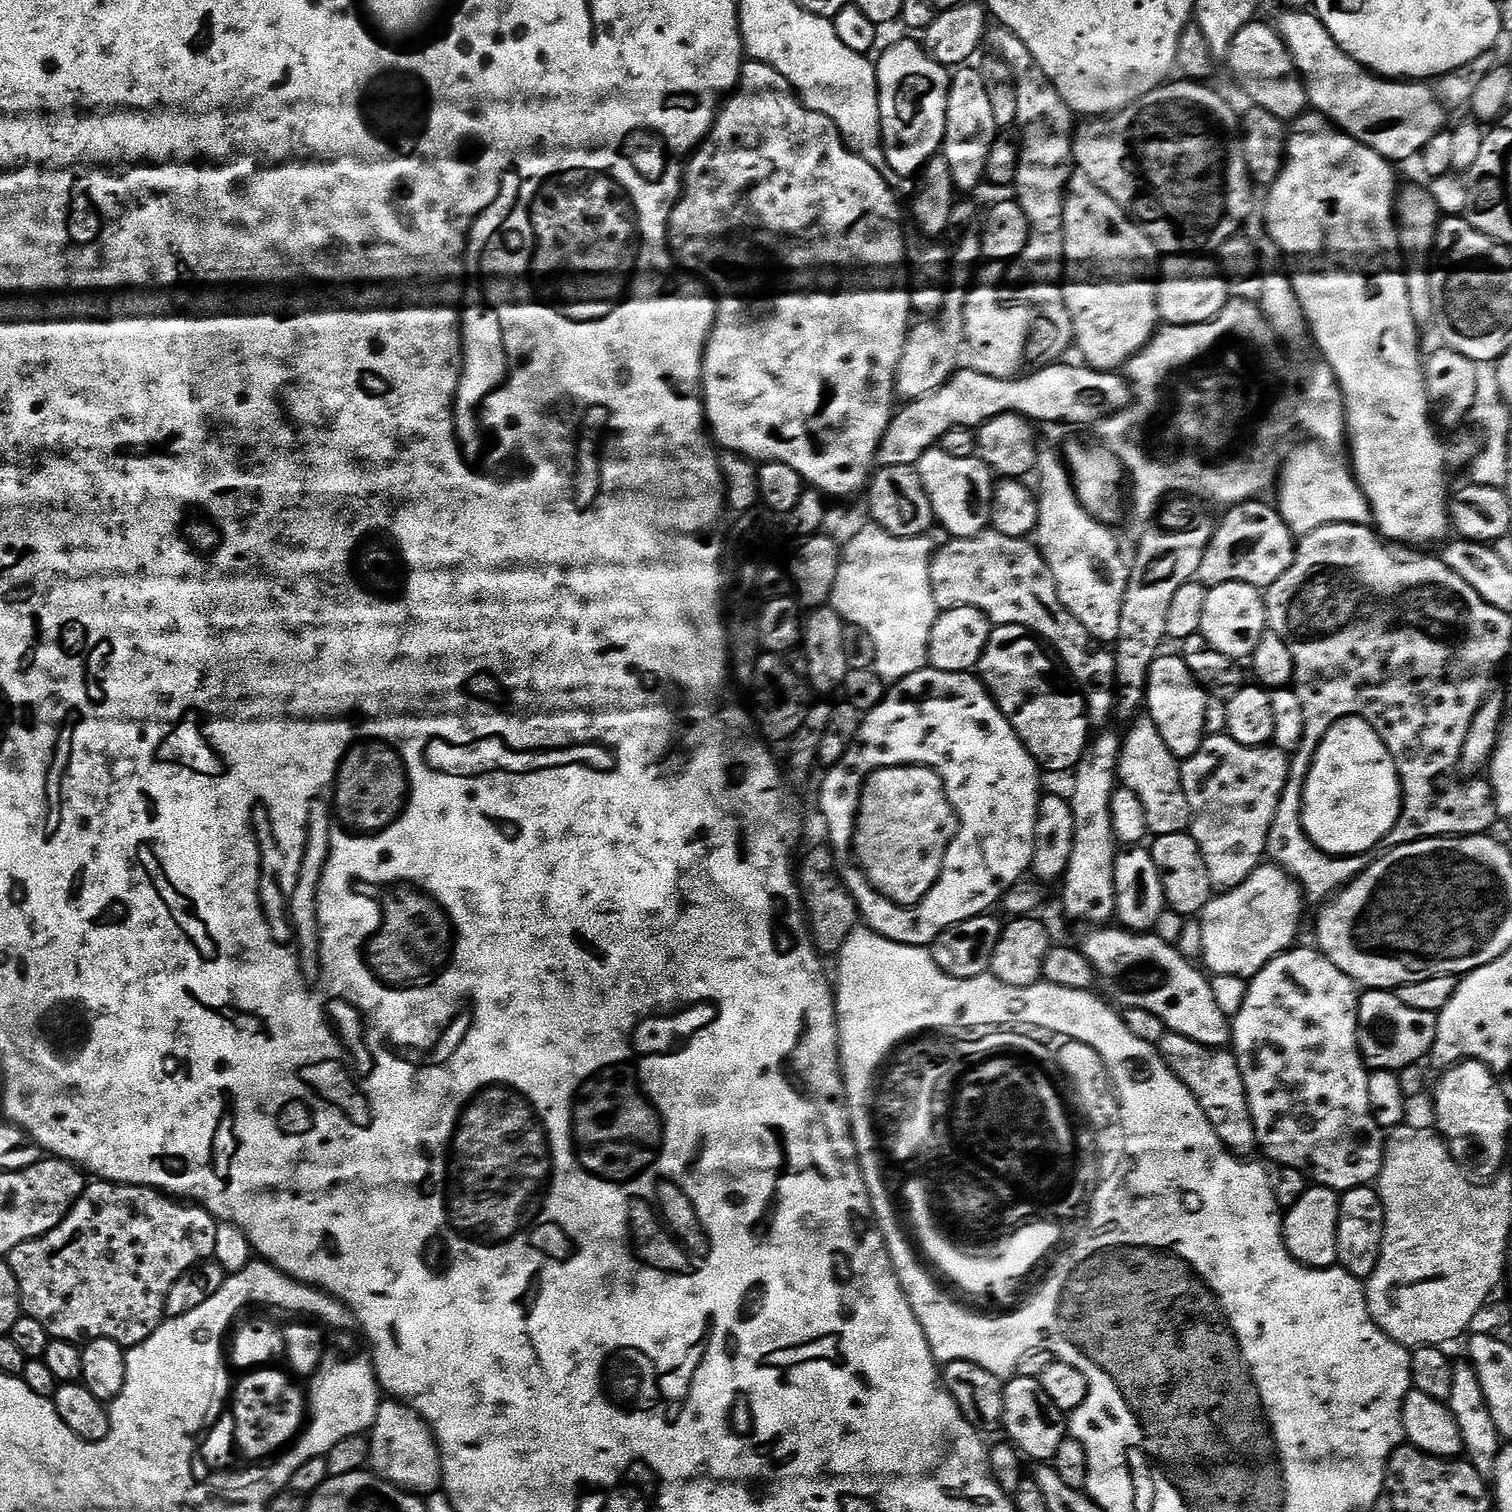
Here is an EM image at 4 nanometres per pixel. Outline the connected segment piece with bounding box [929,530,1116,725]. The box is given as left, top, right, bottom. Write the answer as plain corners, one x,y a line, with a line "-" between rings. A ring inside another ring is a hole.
985,530
972,536
969,540
955,538
947,541
945,548
935,549
932,565
930,566
930,586
934,590
934,602
937,609
954,610
955,608
976,608
988,616
993,625
1017,624
1029,628
1035,636
1050,645
1051,651
1058,657
1067,675
1078,685
1081,692
1086,694
1086,707
1089,721
1093,725
1104,724
1114,716
1116,698
1113,688
1116,682
1116,657
1107,647
1096,646
1091,634
1062,606
1058,598
1058,590
1054,578
1050,574
1050,566
1042,558
1040,549
1031,539
1006,538
1006,534
995,530

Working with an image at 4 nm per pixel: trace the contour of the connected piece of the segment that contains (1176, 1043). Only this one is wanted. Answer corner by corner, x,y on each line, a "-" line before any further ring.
1165,1031
1160,1040
1158,1051
1166,1066
1180,1079
1182,1086
1194,1094
1202,1114
1210,1118
1214,1134
1224,1143
1228,1151
1241,1158
1251,1157
1257,1151
1254,1118
1250,1114
1246,1086
1242,1082
1242,1070
1238,1070
1235,1055
1228,1048
1211,1048
1202,1046
1177,1032

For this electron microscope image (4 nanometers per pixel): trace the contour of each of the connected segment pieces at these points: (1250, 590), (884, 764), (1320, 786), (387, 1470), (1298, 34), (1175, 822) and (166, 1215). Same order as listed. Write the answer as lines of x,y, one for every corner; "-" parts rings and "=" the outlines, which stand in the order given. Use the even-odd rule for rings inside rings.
1226,582
1208,589
1199,635
1204,636
1214,650
1226,654
1226,658
1237,662
1251,658
1267,627
1268,615
1261,589
1242,582
=
929,666
918,670
918,674
910,674
910,678
902,678
885,691
882,702
878,702
874,710
863,713
856,741
846,750
844,759
831,765
825,772
828,773
820,784
820,816
828,831
827,843
836,859
840,881
854,898
861,921
882,938
890,938
890,942
909,944
915,948
932,945
942,930
950,930
950,926
958,926
958,922
966,922
966,918
991,913
995,909
992,907
995,904
997,907
1004,895
1021,883
1031,869
1034,826
1042,795
1042,769
1026,750
1000,707
994,703
979,675
972,672
947,672
-
907,764
932,768
939,774
948,800
956,811
958,827
950,850
946,850
942,874
938,882
934,882
930,894
926,894
922,902
903,908
878,894
865,878
864,871
853,863
852,836
856,832
860,789
870,773
879,768
904,768
=
1357,716
1339,719
1323,736
1303,788
1301,820
1316,848
1330,856
1372,852
1397,824
1403,796
1397,767
1377,732
=
381,1399
378,1414
367,1433
368,1462
376,1475
397,1484
405,1492
431,1494
441,1487
444,1475
436,1435
431,1426
408,1404
=
1284,10
1281,13
1274,20
1274,27
1292,55
1296,71
1308,91
1309,105
1340,131
1393,162
1419,157
1427,143
1445,131
1446,109
1427,83
1381,78
1363,68
1330,38
1315,11
=
1141,715
1133,719
1131,724
1132,729
1128,733
1125,731
1122,736
1119,783
1138,794
1142,810
1146,810
1148,831
1153,837
1188,832
1192,823
1192,811
1180,777
1181,761
1177,760
1166,742
1162,742
1162,734
1158,734
1158,726
1154,726
1151,716
=
92,1183
85,1187
84,1193
80,1195
76,1205
65,1214
58,1226
54,1226
54,1230
14,1246
14,1250
8,1253
6,1259
10,1270
14,1270
14,1278
18,1282
20,1307
23,1315
34,1318
34,1322
42,1322
42,1326
46,1326
51,1339
84,1342
98,1338
110,1338
114,1342
124,1345
125,1349
129,1349
135,1344
146,1342
146,1338
150,1338
150,1334
154,1334
154,1330
158,1330
158,1326
164,1323
166,1319
164,1303
166,1302
166,1294
170,1294
170,1286
174,1286
174,1282
178,1282
178,1278
182,1278
184,1272
191,1272
193,1268
212,1260
214,1242
218,1235
216,1229
218,1221
215,1216
211,1216
199,1204
173,1198
156,1188
147,1188
137,1184

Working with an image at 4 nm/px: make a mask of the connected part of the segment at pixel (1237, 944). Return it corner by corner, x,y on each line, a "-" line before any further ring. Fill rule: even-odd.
1261,863
1246,882
1213,895
1201,910
1198,919
1202,926
1203,967
1212,976
1256,976
1275,956
1297,943
1304,904
1300,885
1283,868

